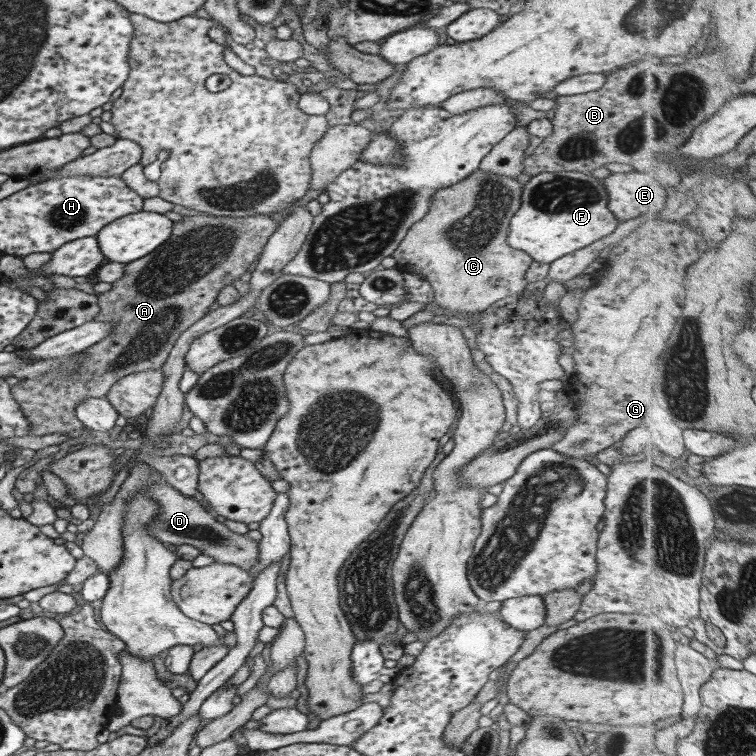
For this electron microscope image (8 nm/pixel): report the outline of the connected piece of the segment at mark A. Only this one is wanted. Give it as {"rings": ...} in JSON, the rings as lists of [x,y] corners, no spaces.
{"rings":[[[203,213],[199,216],[183,216],[180,221],[173,222],[171,228],[172,232],[167,241],[152,250],[149,255],[125,264],[123,278],[111,282],[108,291],[96,295],[98,313],[101,316],[95,314],[92,320],[123,320],[123,324],[117,326],[116,323],[111,323],[111,332],[107,338],[77,352],[77,357],[83,357],[83,362],[77,366],[77,370],[73,370],[73,374],[59,372],[59,366],[55,364],[46,374],[29,380],[21,378],[17,384],[9,386],[21,413],[31,423],[31,435],[62,434],[66,438],[82,435],[84,426],[73,415],[75,405],[87,397],[105,397],[111,385],[128,374],[159,368],[166,356],[169,356],[173,343],[181,332],[209,312],[208,308],[216,300],[221,288],[239,278],[250,267],[251,262],[259,258],[263,245],[276,230],[277,223],[271,214],[251,214],[233,218]]]}

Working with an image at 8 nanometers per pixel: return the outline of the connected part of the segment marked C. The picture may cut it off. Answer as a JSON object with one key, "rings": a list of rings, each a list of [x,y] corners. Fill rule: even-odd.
{"rings":[[[479,168],[467,178],[447,188],[437,190],[429,202],[429,210],[421,220],[408,228],[407,235],[395,247],[390,256],[400,272],[423,274],[433,290],[433,300],[443,310],[457,312],[455,316],[475,317],[501,298],[521,293],[527,282],[525,270],[531,257],[522,250],[511,248],[506,239],[511,216],[519,208],[522,185],[515,178],[485,174]]]}

